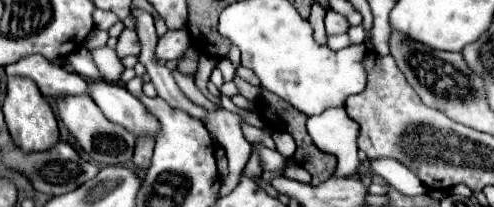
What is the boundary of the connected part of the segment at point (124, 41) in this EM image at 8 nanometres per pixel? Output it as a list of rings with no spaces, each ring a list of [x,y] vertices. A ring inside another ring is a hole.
[[[125,28],[123,34],[119,36],[119,42],[117,42],[117,54],[119,54],[119,58],[139,56],[139,50],[141,50],[141,46],[139,46],[137,34],[133,30]]]

